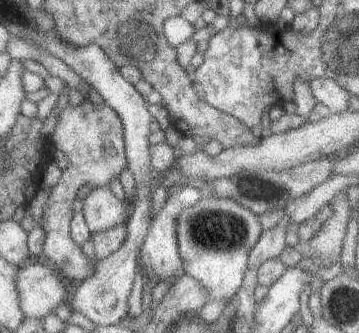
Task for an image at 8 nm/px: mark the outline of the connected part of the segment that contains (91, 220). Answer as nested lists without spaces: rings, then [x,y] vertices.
[[[93,186],[91,192],[82,200],[80,213],[88,230],[94,233],[124,224],[129,208],[127,201],[115,197],[109,187]]]

